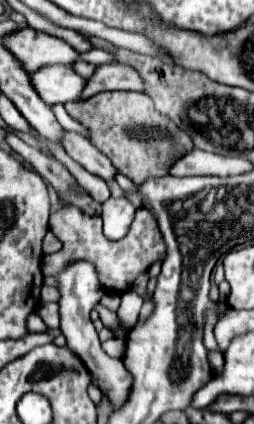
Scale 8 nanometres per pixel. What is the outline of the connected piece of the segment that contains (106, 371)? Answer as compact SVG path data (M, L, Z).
M72 262L56 276L56 282L58 282L58 292L60 292L60 300L58 300L58 306L60 306L60 330L66 336L68 346L74 352L80 352L80 358L84 360L84 364L88 364L88 370L92 372L92 378L100 380L100 384L104 384L104 390L108 392L112 404L120 406L124 402L124 398L128 396L128 386L132 384L132 376L128 376L128 370L124 368L122 360L110 358L100 348L98 334L96 334L94 324L90 320L92 308L106 294L100 280L98 280L96 266L92 262Z

